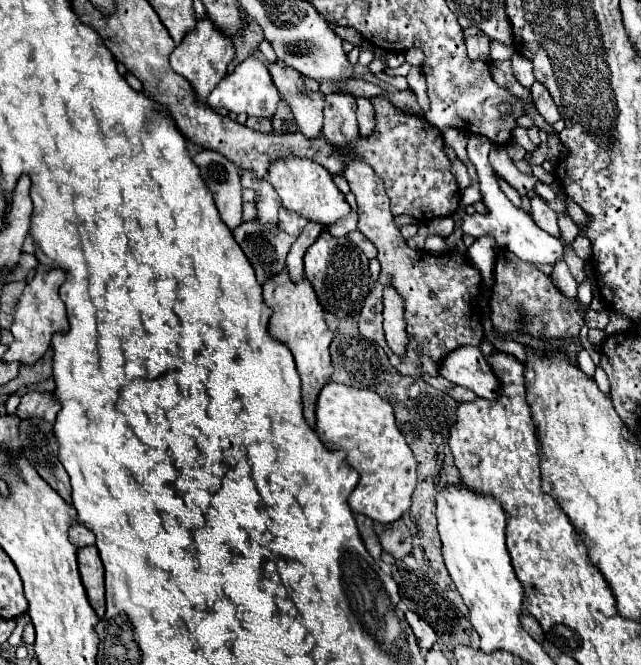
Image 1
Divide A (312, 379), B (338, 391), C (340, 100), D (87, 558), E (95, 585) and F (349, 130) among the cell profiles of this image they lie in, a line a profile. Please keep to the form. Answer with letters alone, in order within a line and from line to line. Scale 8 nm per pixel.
A
B
C F
D E

